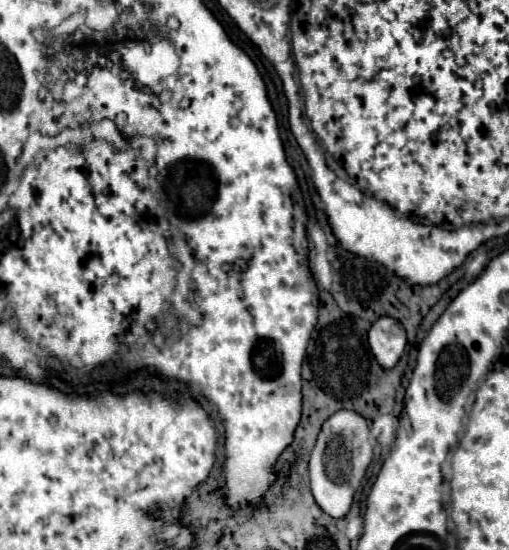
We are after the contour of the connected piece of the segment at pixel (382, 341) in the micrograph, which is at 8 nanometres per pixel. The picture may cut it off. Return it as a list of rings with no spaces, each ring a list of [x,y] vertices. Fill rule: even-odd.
[[[381,316],[369,330],[369,346],[383,368],[393,368],[407,346],[403,324],[391,316]]]

